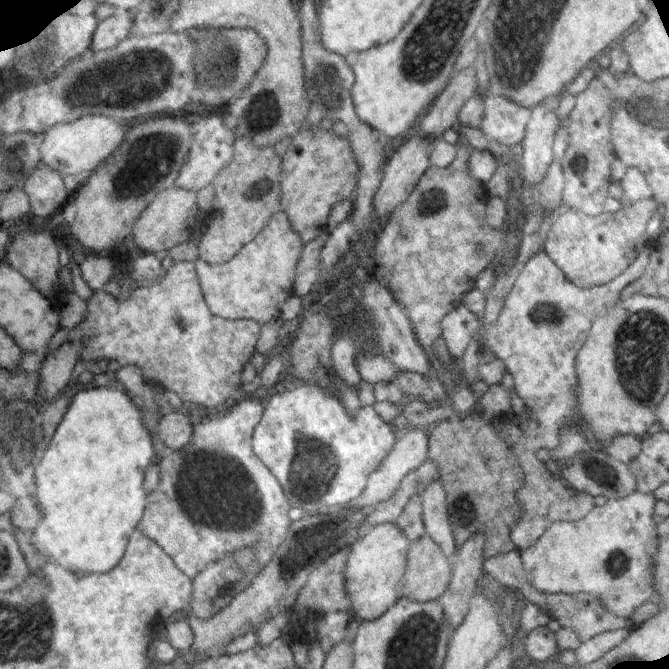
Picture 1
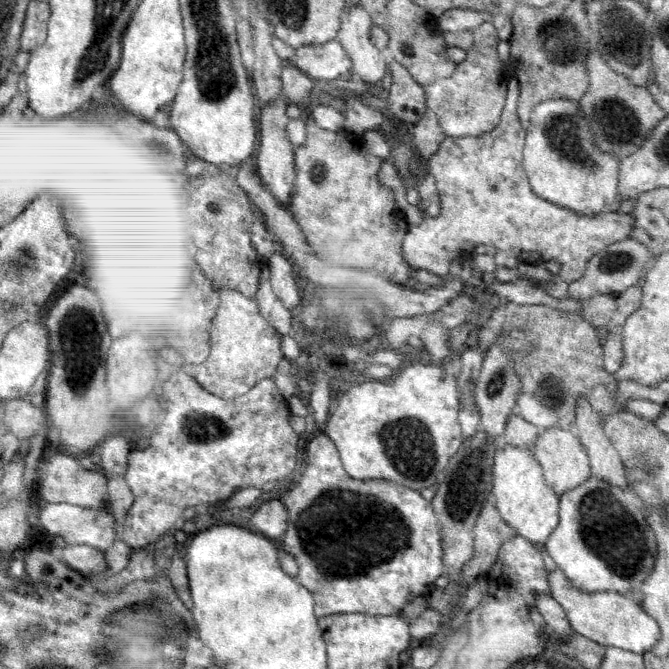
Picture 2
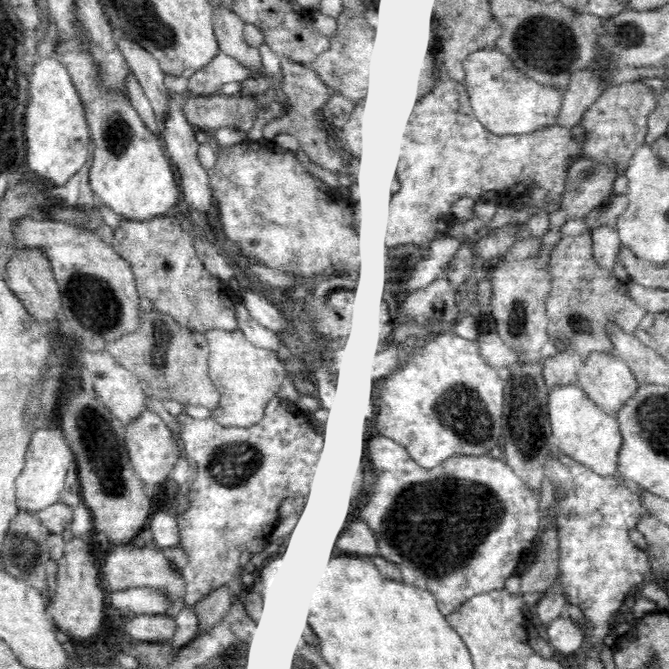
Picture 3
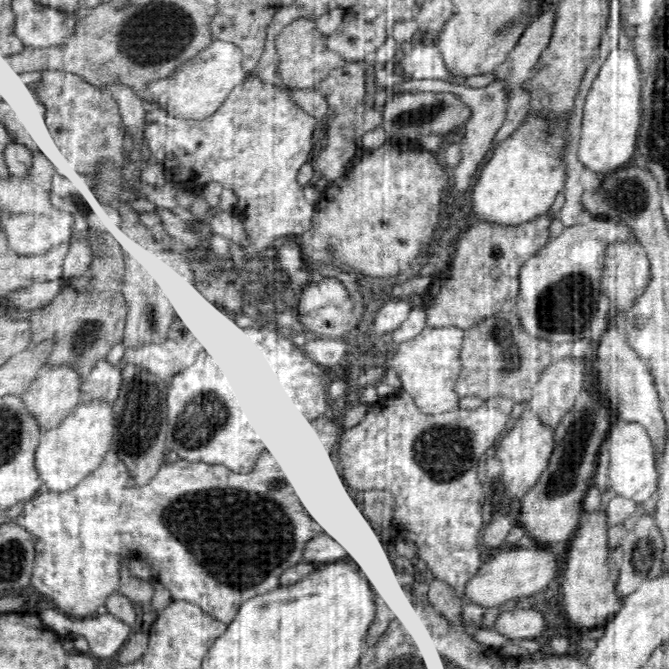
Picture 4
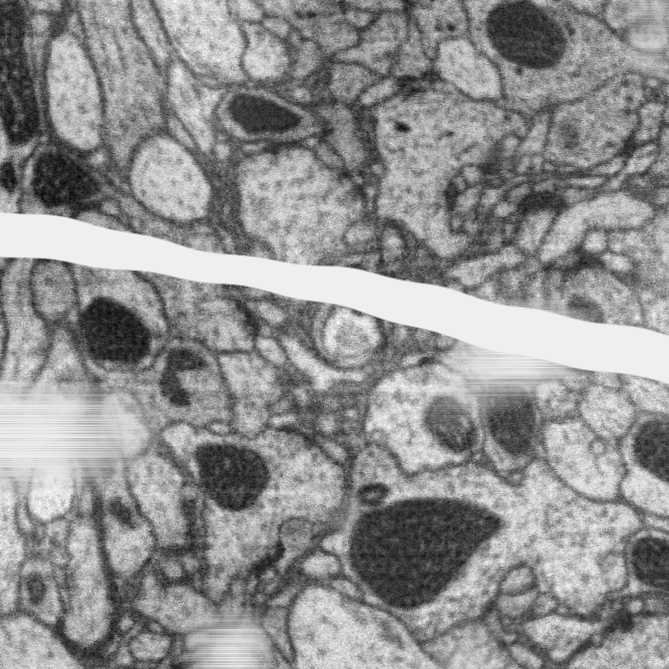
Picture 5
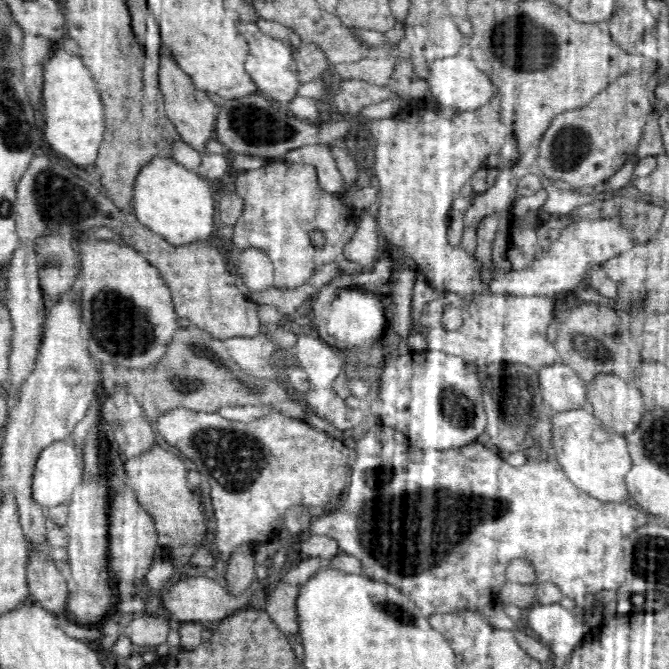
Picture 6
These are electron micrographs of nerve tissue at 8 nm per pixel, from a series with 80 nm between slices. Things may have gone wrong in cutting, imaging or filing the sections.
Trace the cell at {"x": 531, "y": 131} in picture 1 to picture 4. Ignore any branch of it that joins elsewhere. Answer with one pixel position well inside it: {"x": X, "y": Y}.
{"x": 433, "y": 13}

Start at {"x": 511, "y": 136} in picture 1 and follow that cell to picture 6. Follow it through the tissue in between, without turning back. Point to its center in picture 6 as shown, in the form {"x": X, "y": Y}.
{"x": 270, "y": 64}

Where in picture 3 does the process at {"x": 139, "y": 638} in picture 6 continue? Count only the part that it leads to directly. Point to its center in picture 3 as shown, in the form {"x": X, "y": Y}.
{"x": 141, "y": 628}

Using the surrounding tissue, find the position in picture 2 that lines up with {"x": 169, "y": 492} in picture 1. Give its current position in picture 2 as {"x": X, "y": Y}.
{"x": 315, "y": 563}

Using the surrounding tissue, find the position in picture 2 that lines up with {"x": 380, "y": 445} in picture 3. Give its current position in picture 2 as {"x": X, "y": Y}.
{"x": 321, "y": 442}

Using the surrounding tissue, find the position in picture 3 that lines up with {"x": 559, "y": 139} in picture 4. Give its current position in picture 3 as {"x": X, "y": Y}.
{"x": 105, "y": 143}

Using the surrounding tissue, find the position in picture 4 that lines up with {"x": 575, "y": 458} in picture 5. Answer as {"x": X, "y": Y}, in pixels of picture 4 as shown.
{"x": 78, "y": 455}

